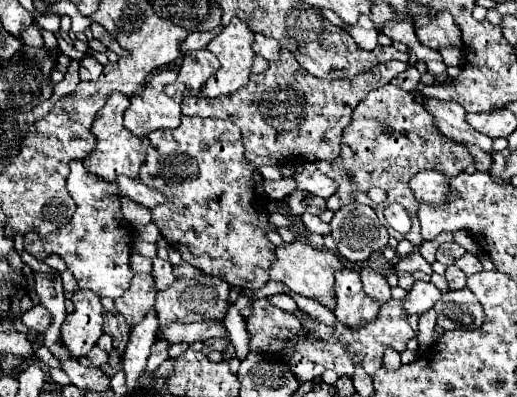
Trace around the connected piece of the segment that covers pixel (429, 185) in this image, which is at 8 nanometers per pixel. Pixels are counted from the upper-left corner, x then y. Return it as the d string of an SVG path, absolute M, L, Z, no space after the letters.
M422 171L414 175L410 187L420 203L444 203L450 193L448 177L436 171Z

